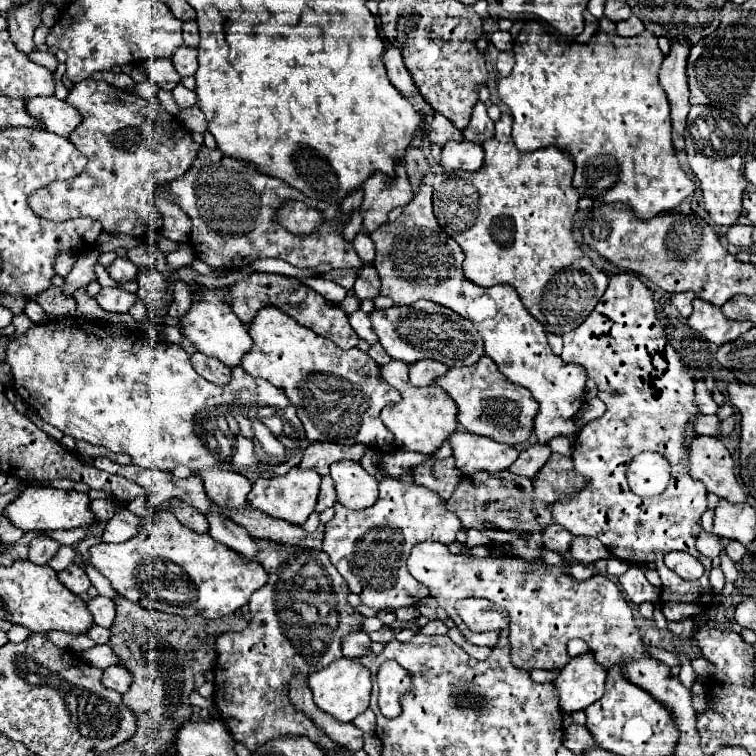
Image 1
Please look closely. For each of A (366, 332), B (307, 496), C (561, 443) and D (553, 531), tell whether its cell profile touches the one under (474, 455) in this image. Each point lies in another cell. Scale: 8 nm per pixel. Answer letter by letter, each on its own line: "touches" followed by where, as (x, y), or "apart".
A: apart
B: apart
C: apart
D: apart

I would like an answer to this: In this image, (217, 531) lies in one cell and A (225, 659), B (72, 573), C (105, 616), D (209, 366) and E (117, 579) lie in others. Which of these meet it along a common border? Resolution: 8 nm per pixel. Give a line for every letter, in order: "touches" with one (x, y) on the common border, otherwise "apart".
A: touches (255, 546)
B: apart
C: apart
D: apart
E: touches (230, 548)

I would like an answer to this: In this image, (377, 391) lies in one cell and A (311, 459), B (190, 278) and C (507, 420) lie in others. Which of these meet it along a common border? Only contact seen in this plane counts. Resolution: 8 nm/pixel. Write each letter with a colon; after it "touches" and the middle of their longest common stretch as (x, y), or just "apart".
A: touches (338, 442)
B: touches (251, 345)
C: apart

